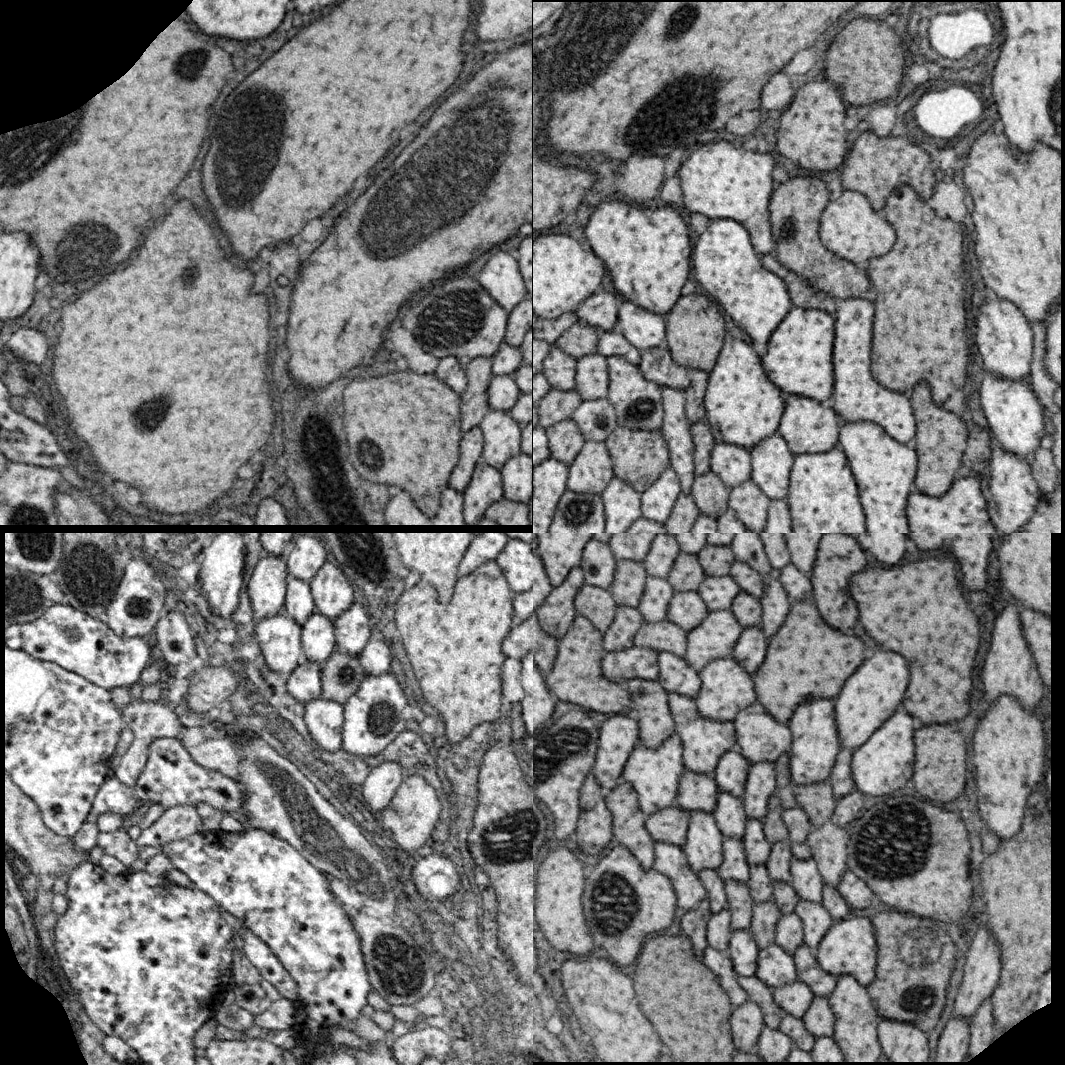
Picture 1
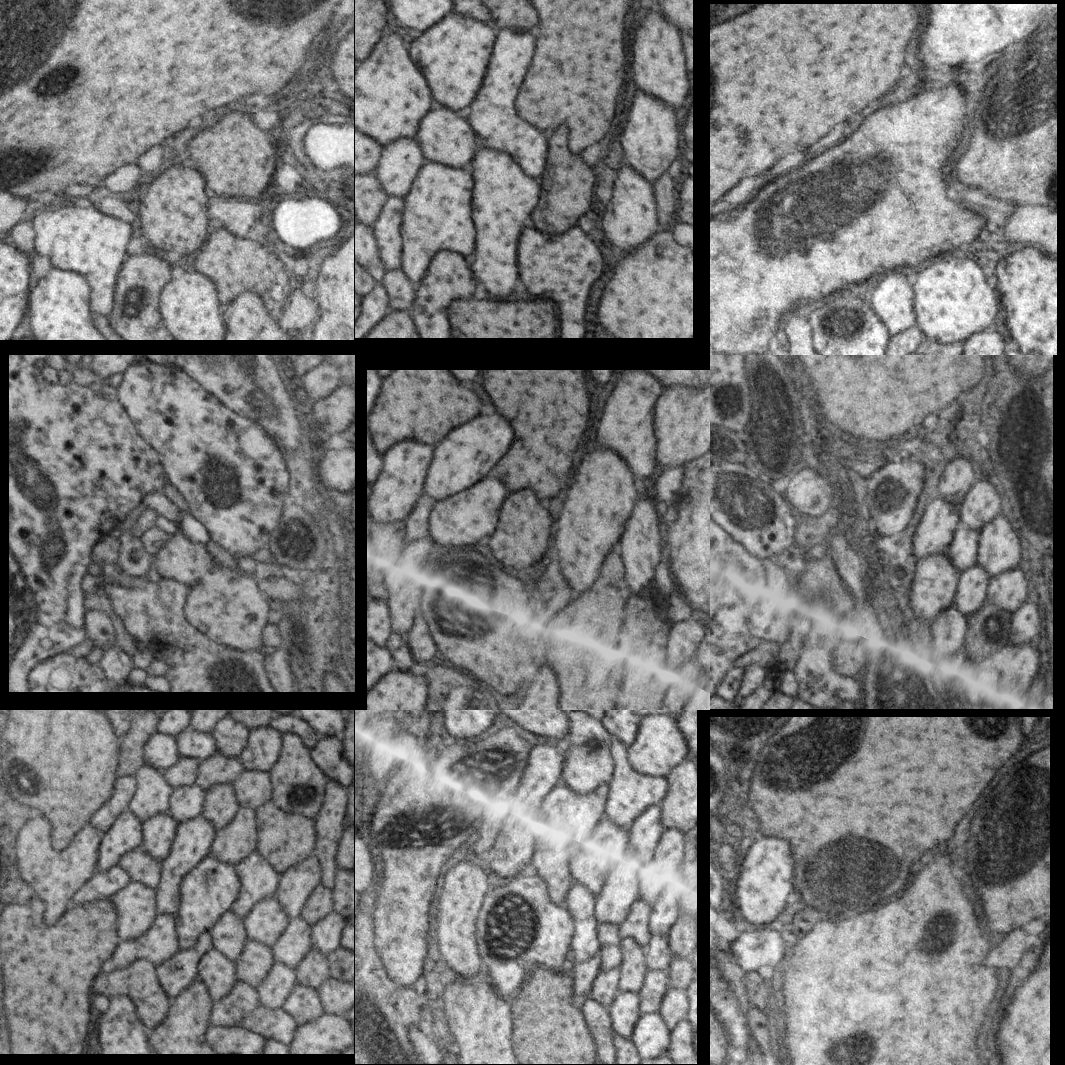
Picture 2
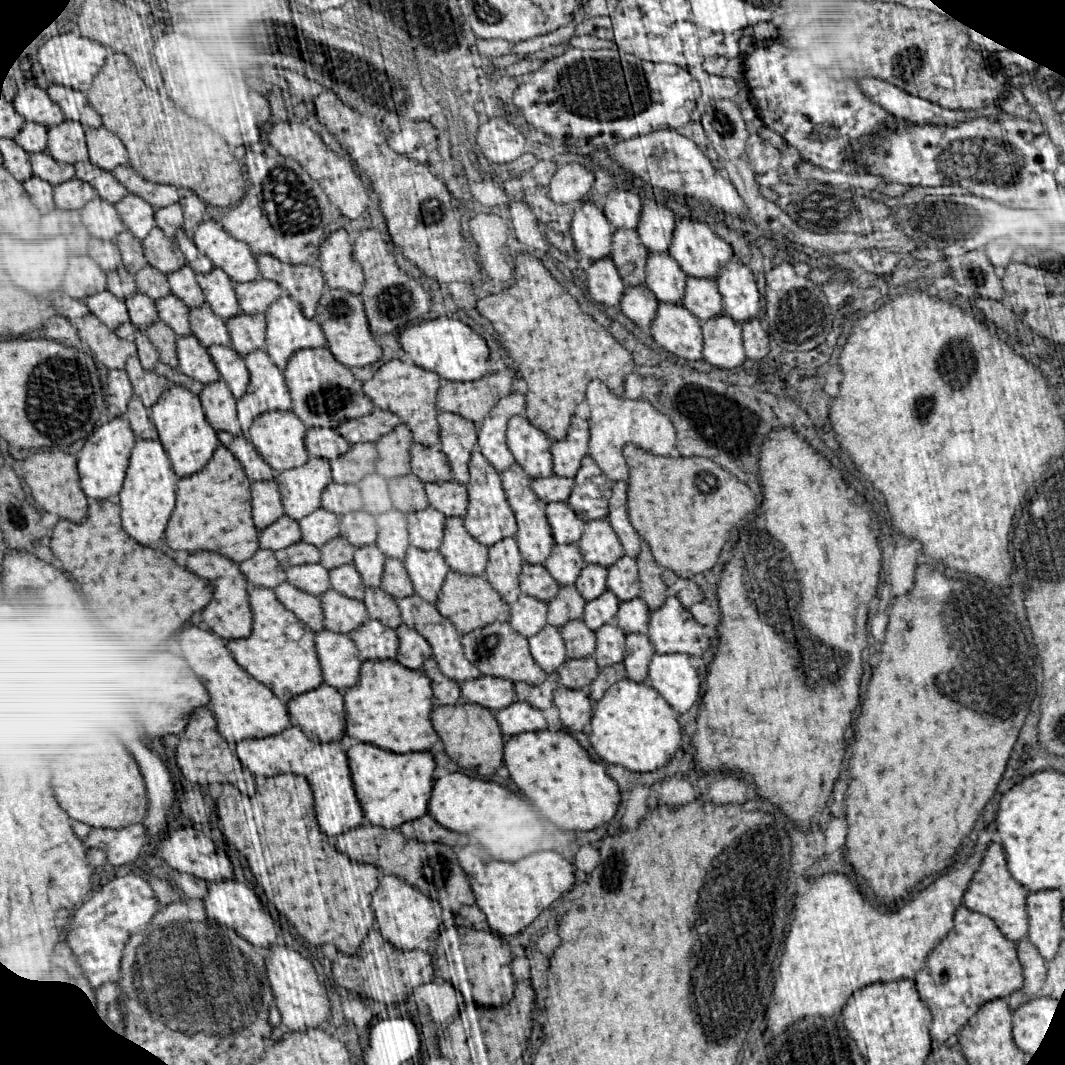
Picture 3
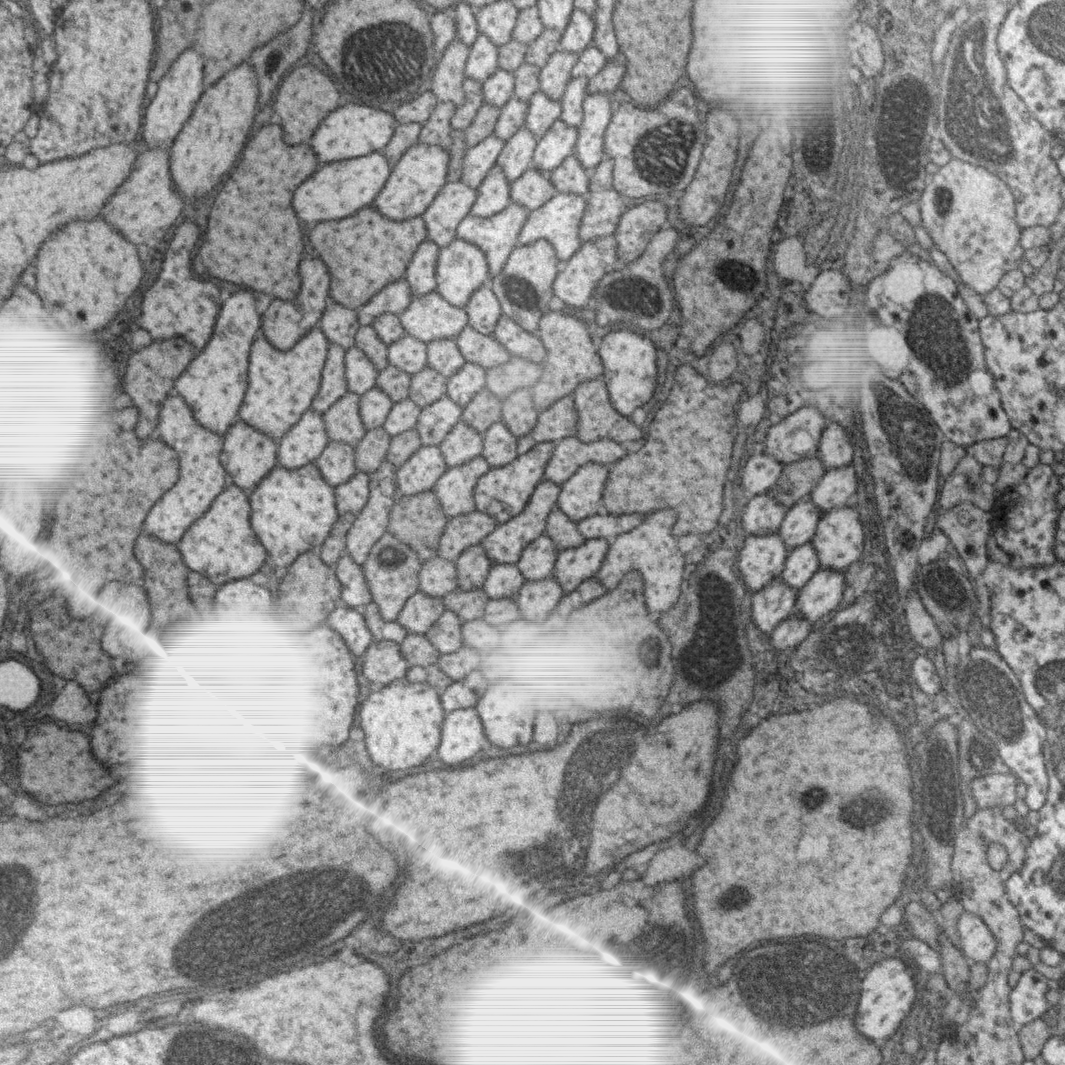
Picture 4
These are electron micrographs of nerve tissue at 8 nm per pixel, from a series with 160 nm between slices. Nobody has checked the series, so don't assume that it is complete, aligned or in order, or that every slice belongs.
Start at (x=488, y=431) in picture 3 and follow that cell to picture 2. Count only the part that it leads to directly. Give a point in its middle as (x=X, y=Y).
(x=156, y=945)

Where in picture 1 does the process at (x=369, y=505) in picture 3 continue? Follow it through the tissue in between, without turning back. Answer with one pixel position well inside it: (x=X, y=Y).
(x=654, y=605)

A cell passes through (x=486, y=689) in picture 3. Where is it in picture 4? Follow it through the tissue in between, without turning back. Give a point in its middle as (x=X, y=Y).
(x=354, y=592)

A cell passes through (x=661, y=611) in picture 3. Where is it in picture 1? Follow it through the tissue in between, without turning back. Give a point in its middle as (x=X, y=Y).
(x=457, y=317)

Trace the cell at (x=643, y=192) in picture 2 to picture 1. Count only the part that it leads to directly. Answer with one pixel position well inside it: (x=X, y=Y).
(x=1014, y=494)

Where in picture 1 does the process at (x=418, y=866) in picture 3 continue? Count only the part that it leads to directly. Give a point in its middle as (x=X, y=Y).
(x=794, y=209)

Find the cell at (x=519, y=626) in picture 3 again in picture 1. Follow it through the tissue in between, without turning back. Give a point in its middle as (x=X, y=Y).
(x=597, y=419)

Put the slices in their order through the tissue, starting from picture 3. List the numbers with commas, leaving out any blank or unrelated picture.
3, 4, 2, 1

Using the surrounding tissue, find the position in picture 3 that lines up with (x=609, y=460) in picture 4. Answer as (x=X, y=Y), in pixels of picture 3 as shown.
(x=518, y=426)

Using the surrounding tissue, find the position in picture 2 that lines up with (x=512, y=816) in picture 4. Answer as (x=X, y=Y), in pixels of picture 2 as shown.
(x=806, y=253)

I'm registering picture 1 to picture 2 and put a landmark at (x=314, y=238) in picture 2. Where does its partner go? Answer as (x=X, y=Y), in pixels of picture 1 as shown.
(x=938, y=136)

